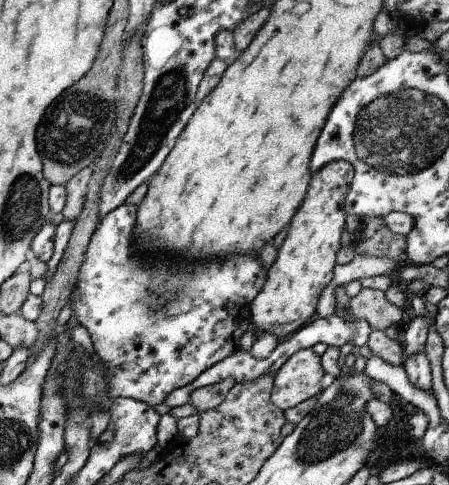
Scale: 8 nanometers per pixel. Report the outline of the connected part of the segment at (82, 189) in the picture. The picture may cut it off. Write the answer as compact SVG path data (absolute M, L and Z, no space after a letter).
M93 165L83 168L78 174L75 174L66 184L67 192L66 202L62 209L62 216L65 220L74 220L80 216L84 202L88 194L88 183L93 173Z

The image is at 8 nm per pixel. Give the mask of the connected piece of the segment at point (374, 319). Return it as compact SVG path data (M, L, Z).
M362 287L356 296L350 298L348 303L348 312L351 316L359 321L366 321L370 324L372 330L384 331L392 324L399 324L402 320L402 309L394 306L385 295L385 291L373 289L370 287Z

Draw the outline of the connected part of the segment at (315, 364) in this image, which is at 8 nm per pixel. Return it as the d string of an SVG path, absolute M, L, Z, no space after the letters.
M311 348L299 350L280 367L273 378L271 401L285 411L319 395L325 370L321 356Z

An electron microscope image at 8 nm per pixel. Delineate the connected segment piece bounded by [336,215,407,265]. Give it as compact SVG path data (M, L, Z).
M368 215L358 218L361 220L361 231L355 241L354 238L346 238L336 257L338 265L352 262L357 255L386 257L394 261L406 251L407 237L392 232L383 217Z

